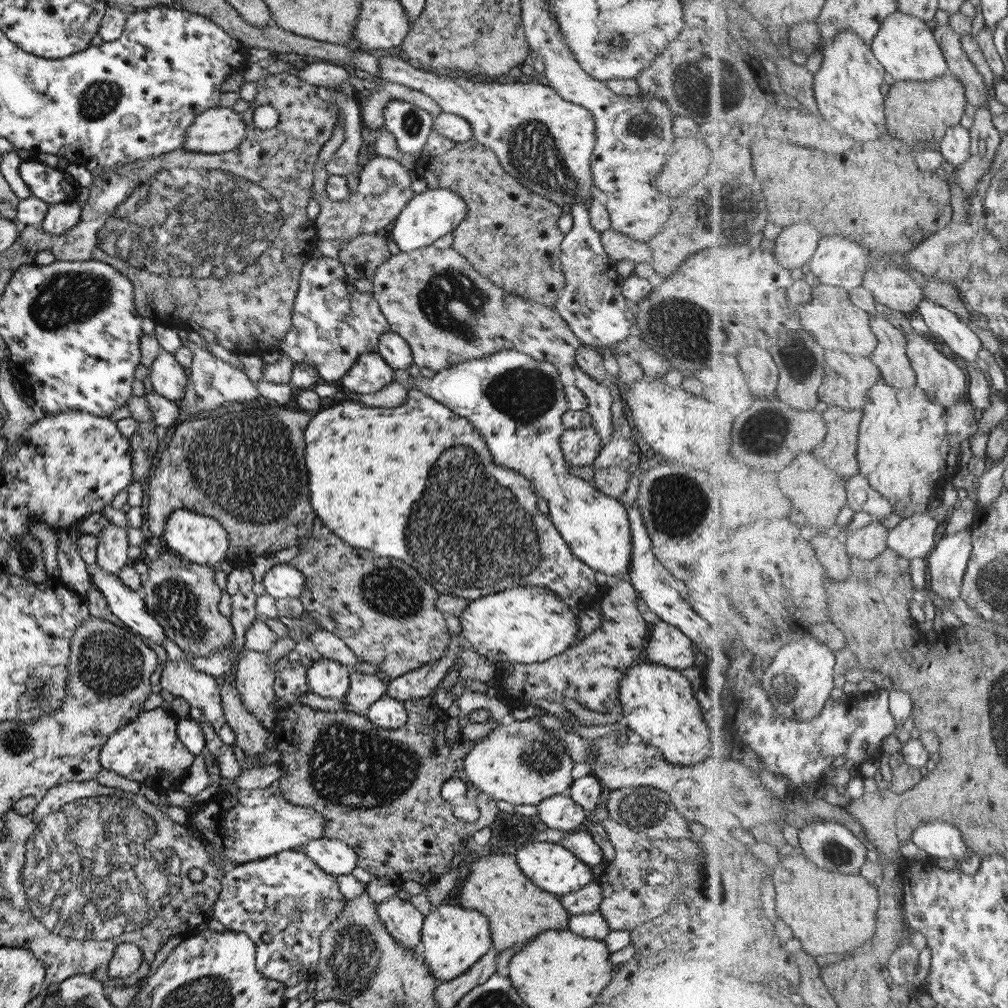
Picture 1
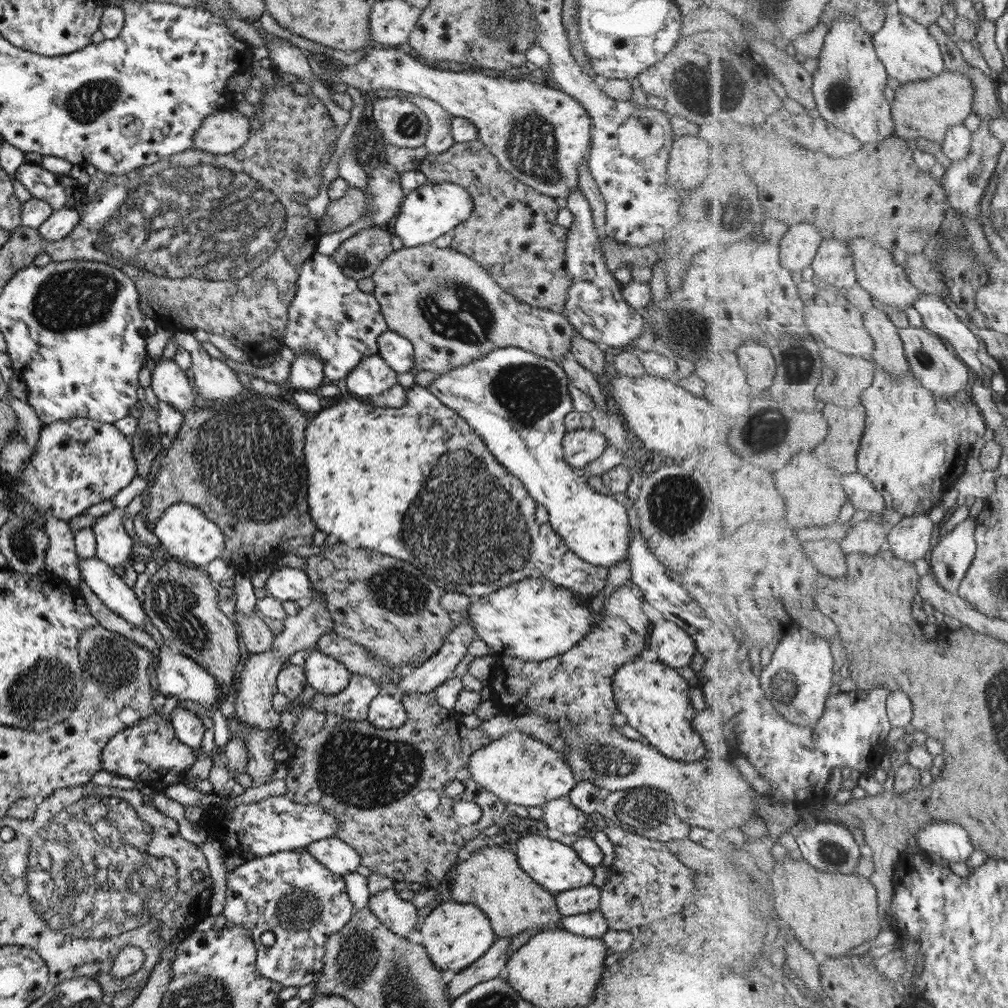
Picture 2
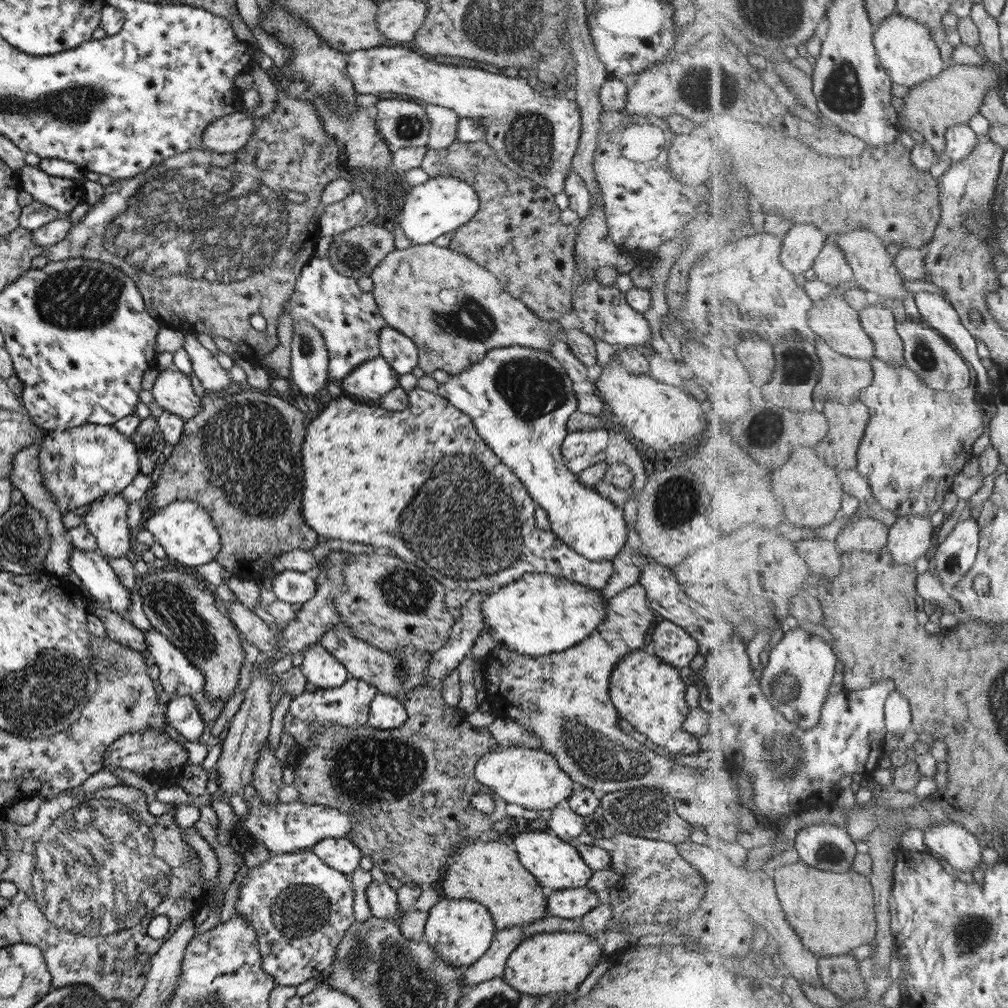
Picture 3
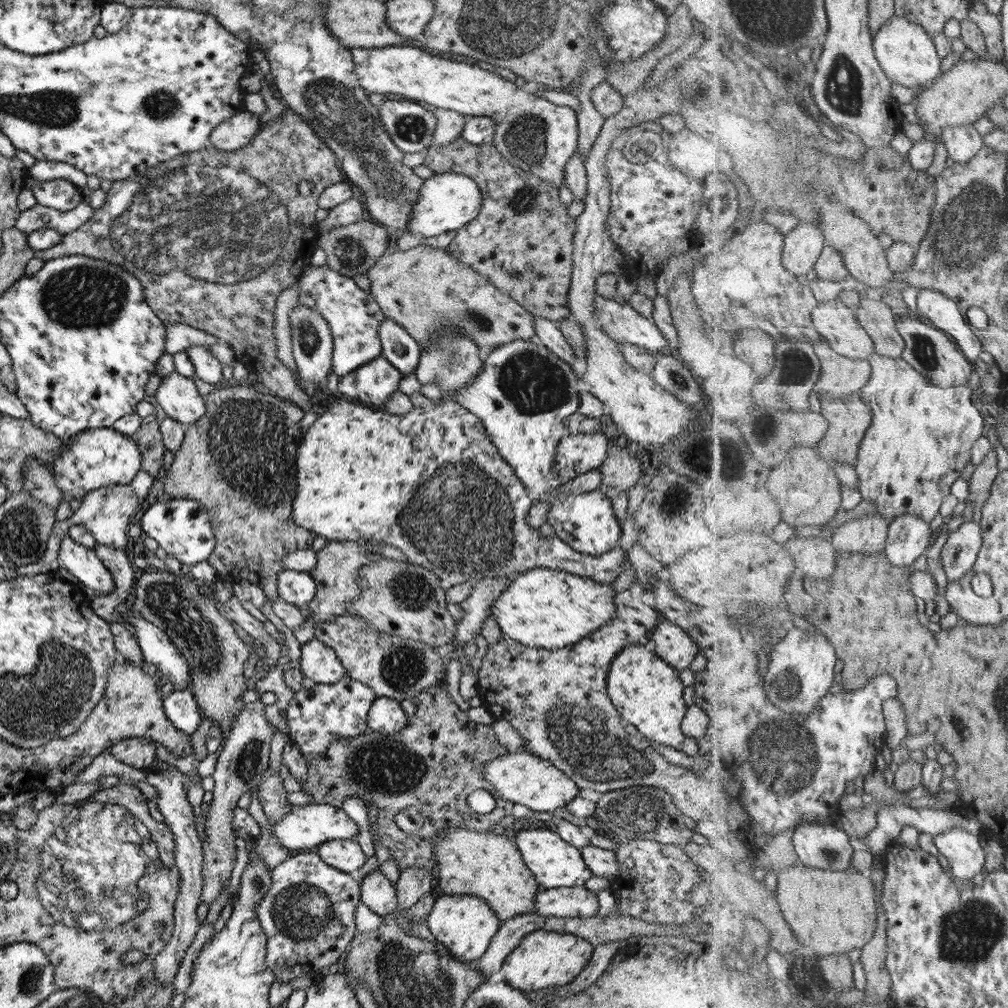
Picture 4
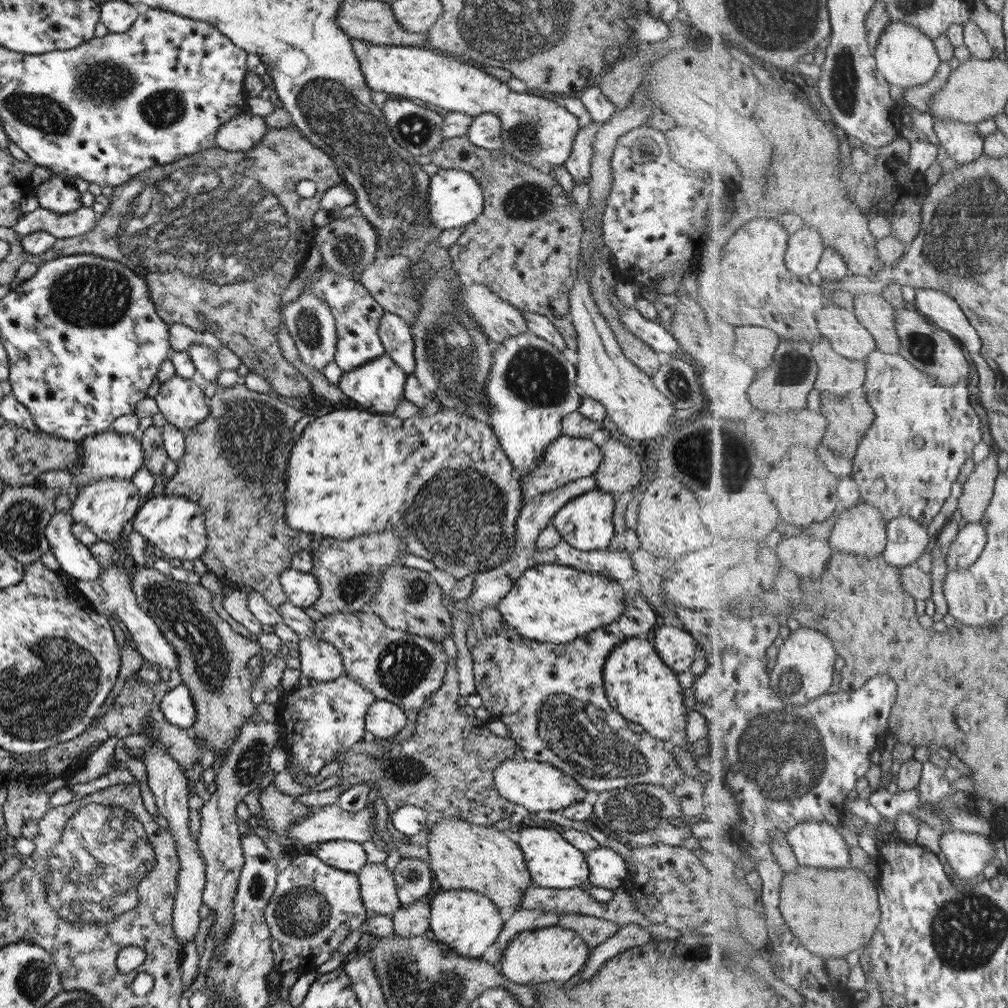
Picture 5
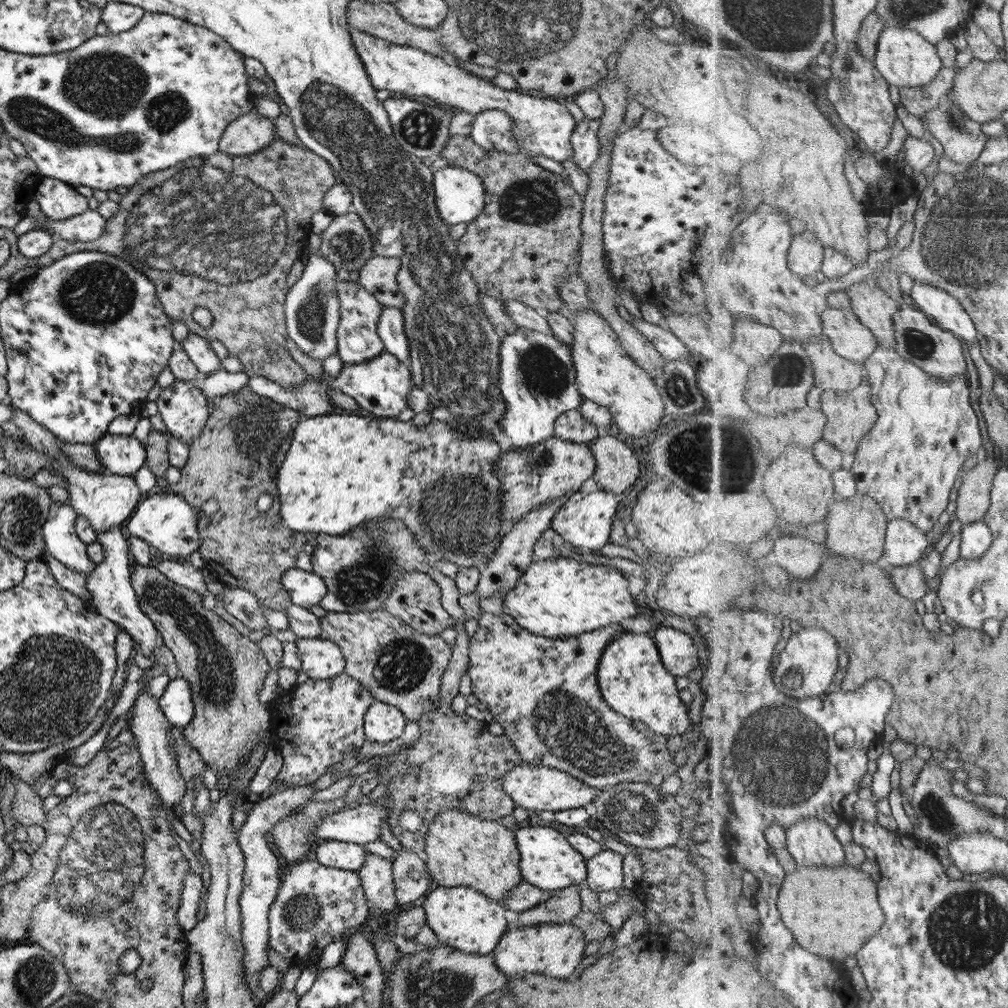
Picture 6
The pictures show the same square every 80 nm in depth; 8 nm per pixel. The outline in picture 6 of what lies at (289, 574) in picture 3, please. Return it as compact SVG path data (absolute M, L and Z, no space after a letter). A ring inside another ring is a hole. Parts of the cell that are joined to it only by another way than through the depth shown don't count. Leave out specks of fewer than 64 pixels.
M291 568L280 576L280 583L289 593L290 602L309 610L326 595L323 579L311 572Z

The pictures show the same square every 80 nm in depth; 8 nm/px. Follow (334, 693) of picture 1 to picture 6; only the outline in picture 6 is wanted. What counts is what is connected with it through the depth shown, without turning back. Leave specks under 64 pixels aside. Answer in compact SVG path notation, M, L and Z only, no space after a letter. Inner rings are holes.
M298 638L296 658L298 668L309 679L326 679L344 671L344 658L340 648L331 641L315 638Z

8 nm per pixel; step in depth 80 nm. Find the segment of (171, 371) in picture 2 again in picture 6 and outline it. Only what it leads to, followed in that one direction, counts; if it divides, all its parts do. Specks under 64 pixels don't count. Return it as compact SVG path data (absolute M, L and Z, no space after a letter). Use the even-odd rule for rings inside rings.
M173 380L169 386L161 389L154 400L159 416L171 437L189 443L201 435L203 424L207 421L207 402L203 393L189 381Z

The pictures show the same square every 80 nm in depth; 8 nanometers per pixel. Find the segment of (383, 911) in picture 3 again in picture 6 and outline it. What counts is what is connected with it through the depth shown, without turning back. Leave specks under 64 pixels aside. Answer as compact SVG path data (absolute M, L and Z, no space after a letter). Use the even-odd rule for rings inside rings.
M367 851L363 864L356 870L364 892L363 898L367 902L368 908L375 908L380 911L391 912L397 906L394 896L394 886L392 883L391 863L381 855Z

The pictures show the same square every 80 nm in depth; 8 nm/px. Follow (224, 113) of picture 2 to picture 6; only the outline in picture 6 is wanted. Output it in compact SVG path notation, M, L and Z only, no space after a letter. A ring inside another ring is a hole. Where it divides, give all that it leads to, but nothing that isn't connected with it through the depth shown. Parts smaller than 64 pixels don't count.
M251 110L232 120L223 131L218 150L227 155L253 154L265 148L276 136L272 119Z

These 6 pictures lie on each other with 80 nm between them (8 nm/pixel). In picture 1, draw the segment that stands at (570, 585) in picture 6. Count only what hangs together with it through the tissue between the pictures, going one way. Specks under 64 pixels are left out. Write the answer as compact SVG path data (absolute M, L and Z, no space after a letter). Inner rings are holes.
M518 586L468 601L458 620L467 646L489 663L531 664L561 654L573 644L577 615L548 588Z

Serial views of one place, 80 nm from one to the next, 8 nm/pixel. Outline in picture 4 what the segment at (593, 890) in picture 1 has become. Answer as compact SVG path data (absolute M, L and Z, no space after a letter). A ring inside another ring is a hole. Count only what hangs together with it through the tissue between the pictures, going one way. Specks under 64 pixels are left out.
M583 885L539 890L535 893L535 911L542 917L595 917L597 894Z

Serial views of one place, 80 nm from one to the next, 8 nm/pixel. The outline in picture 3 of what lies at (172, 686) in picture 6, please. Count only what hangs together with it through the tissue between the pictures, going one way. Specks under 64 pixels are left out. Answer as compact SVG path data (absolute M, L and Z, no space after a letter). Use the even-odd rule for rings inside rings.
M189 696L169 699L164 711L169 726L187 742L197 742L204 725L193 701Z

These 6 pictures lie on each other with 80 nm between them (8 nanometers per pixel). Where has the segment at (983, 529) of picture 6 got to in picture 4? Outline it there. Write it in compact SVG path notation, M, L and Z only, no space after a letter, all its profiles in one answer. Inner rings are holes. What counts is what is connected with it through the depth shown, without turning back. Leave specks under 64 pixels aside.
M963 522L949 534L940 555L948 583L961 579L974 569L983 543L982 528L977 522Z

